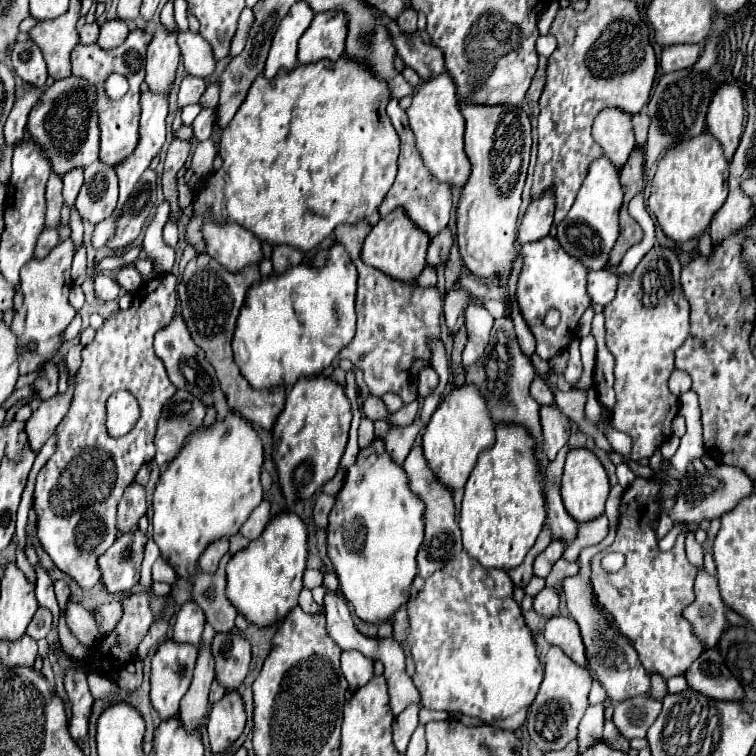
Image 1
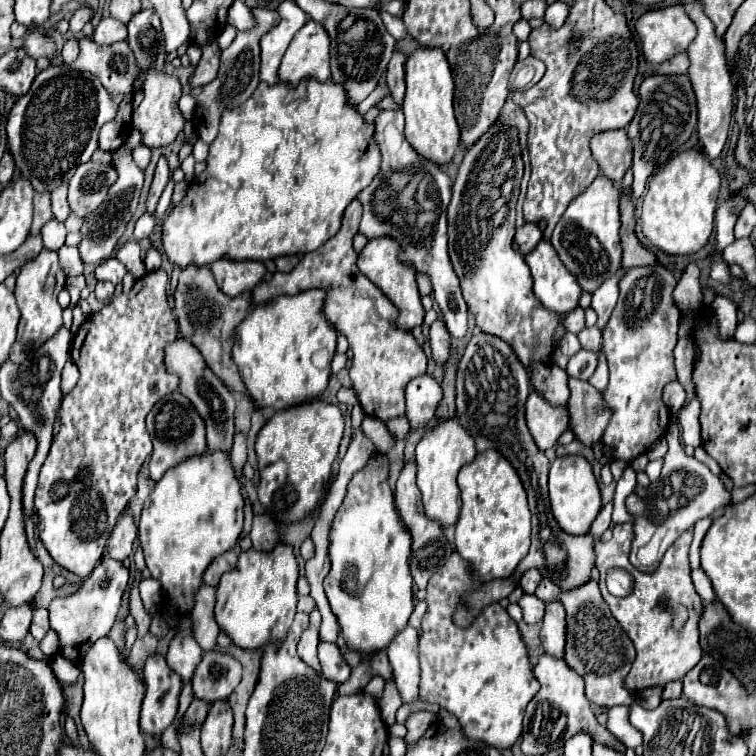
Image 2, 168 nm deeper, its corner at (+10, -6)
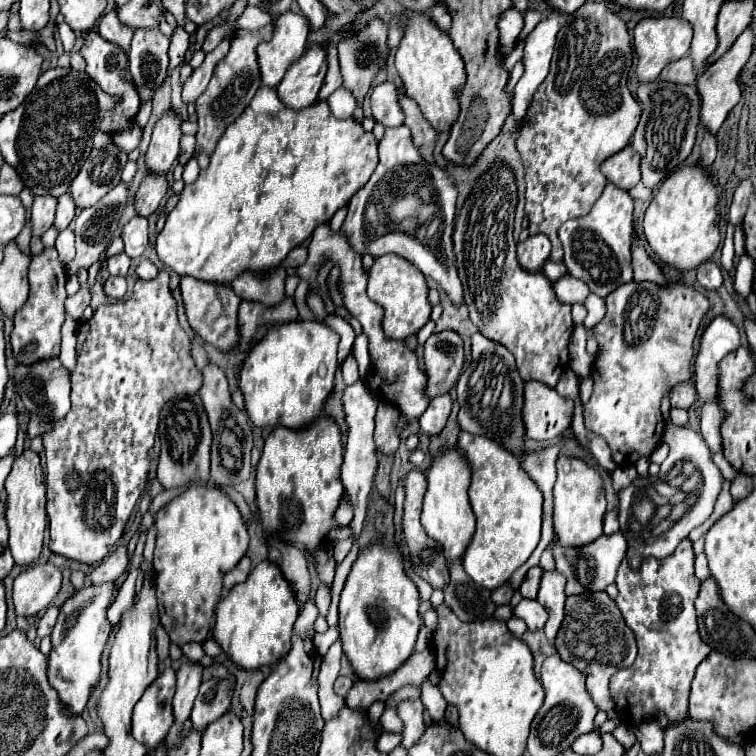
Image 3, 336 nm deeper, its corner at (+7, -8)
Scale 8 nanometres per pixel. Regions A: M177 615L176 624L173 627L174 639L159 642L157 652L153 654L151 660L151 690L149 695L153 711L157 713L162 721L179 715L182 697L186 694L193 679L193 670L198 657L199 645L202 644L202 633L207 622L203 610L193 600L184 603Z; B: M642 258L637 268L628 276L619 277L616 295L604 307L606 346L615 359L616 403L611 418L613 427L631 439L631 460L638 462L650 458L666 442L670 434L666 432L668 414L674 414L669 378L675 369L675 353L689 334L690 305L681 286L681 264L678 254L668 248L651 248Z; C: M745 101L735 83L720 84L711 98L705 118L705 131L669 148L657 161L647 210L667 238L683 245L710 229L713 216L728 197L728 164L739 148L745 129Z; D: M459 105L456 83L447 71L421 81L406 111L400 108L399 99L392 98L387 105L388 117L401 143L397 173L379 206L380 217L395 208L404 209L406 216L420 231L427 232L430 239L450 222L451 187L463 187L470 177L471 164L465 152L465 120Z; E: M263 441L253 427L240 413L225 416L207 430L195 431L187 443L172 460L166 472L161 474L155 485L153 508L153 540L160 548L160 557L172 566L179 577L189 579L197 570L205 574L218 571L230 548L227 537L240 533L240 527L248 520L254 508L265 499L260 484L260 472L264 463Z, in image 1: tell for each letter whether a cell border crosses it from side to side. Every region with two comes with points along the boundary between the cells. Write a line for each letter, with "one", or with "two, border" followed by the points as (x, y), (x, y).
A: two, border (172, 641), (189, 643), (198, 647)
B: one
C: two, border (706, 129), (719, 143), (723, 156), (729, 162)
D: two, border (405, 111), (414, 137), (415, 150), (423, 165), (438, 180), (450, 187)
E: two, border (226, 538), (215, 539), (202, 552), (198, 558), (198, 569)

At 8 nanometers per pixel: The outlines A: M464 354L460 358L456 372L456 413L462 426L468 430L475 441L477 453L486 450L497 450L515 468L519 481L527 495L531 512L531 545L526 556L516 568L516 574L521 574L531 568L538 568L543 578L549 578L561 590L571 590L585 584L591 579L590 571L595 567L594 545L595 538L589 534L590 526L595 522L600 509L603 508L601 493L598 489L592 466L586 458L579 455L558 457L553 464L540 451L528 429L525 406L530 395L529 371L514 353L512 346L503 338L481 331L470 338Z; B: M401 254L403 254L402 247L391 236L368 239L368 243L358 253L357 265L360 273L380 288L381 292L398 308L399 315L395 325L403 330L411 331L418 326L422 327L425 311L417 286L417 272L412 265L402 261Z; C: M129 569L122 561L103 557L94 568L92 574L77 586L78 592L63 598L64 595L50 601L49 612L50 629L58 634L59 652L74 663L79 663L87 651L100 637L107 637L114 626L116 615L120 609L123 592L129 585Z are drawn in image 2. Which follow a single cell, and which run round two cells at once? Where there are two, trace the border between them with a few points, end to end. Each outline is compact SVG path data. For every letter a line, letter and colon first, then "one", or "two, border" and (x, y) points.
A: two, border (551, 464), (548, 469), (548, 498), (553, 518), (567, 533), (588, 534)
B: one
C: one

